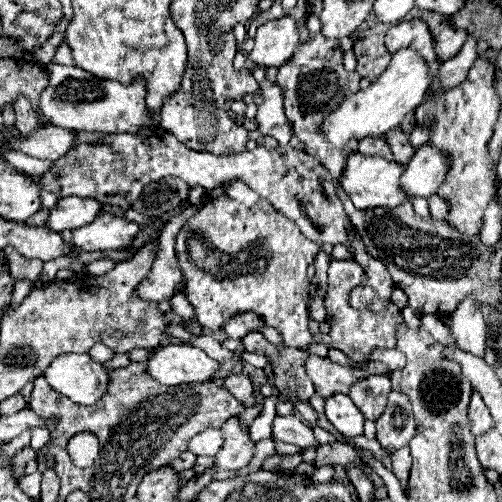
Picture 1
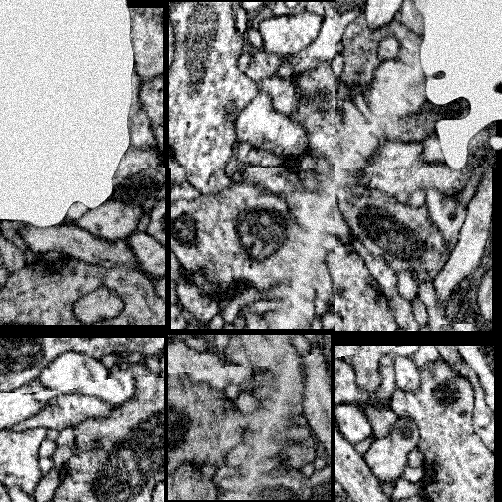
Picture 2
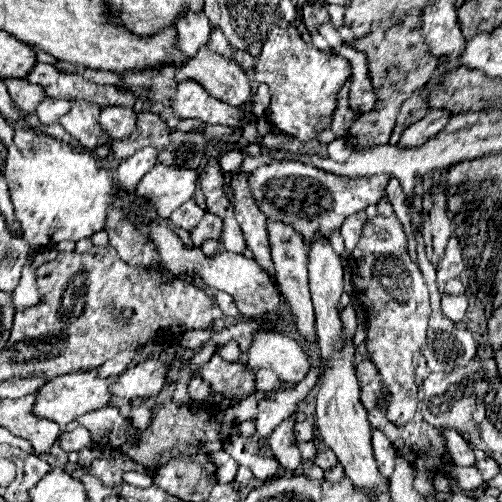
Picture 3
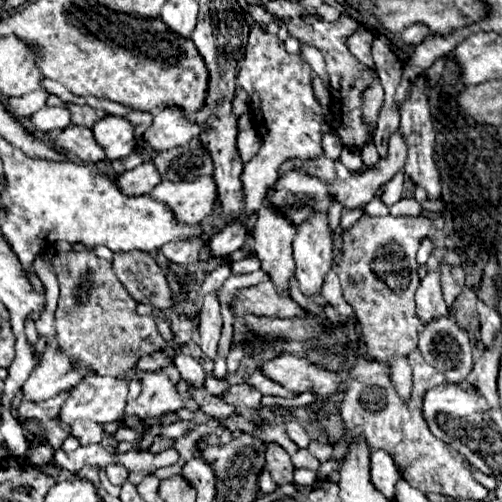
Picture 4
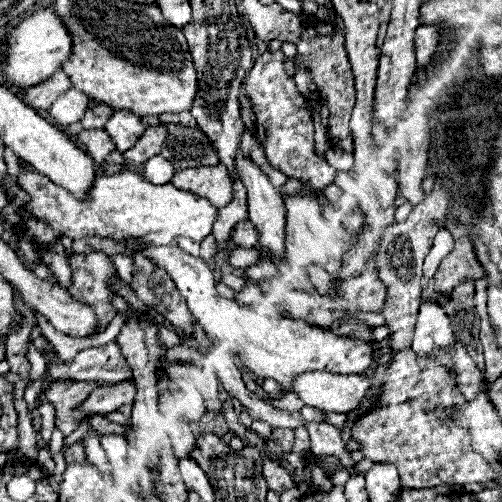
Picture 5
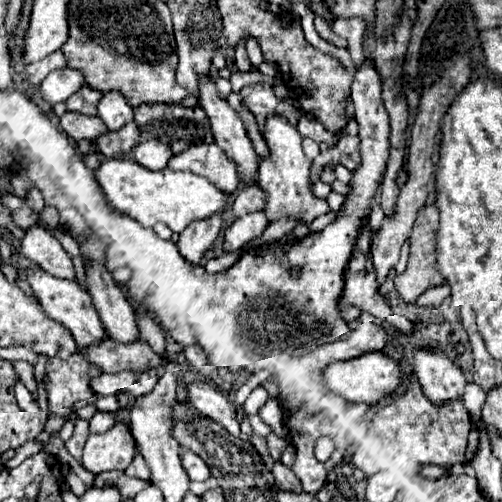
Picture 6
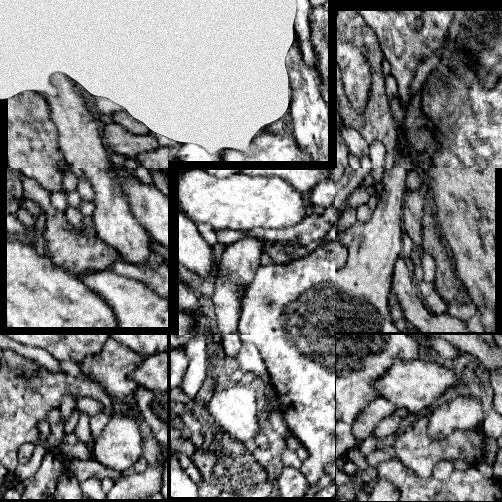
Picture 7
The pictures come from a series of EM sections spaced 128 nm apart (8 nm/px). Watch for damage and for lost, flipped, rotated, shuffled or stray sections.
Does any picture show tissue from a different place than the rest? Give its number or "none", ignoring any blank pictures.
none

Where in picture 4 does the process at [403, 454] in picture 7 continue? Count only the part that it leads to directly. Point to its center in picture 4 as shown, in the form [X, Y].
[372, 410]

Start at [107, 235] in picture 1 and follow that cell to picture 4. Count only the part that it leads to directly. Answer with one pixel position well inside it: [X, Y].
[191, 202]

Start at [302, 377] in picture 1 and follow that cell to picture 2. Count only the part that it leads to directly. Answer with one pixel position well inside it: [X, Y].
[250, 350]

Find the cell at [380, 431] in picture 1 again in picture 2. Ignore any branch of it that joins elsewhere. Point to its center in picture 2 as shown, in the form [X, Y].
[388, 457]

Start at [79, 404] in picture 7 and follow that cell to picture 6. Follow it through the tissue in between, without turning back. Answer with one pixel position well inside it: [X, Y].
[106, 404]

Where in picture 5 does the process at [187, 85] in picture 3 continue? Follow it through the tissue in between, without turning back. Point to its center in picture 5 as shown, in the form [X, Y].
[150, 146]

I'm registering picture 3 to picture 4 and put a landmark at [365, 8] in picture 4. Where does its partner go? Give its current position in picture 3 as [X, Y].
[399, 0]

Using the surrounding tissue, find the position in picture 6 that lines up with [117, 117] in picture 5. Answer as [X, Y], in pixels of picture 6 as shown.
[99, 101]

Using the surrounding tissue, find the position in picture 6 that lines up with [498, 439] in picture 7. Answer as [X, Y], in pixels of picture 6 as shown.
[482, 433]

